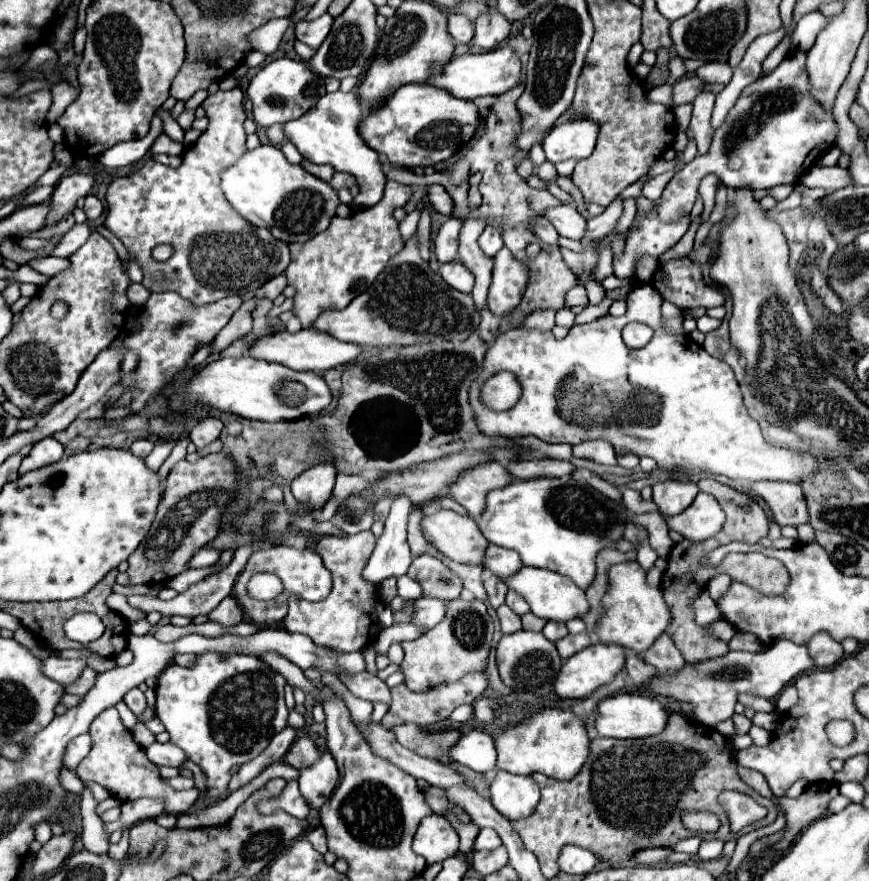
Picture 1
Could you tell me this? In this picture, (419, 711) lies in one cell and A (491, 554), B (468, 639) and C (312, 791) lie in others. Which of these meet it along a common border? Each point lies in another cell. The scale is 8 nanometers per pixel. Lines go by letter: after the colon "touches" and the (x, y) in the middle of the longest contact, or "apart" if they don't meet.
A: apart
B: touches (442, 683)
C: apart

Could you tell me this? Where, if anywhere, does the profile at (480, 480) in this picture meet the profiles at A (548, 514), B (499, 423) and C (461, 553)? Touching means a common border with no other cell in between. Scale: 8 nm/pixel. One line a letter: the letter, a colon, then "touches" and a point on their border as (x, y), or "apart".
A: touches (488, 492)
B: apart
C: touches (470, 516)

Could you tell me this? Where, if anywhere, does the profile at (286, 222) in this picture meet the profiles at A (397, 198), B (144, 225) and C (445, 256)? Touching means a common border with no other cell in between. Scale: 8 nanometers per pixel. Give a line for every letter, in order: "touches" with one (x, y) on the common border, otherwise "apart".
A: touches (313, 236)
B: touches (238, 212)
C: apart

